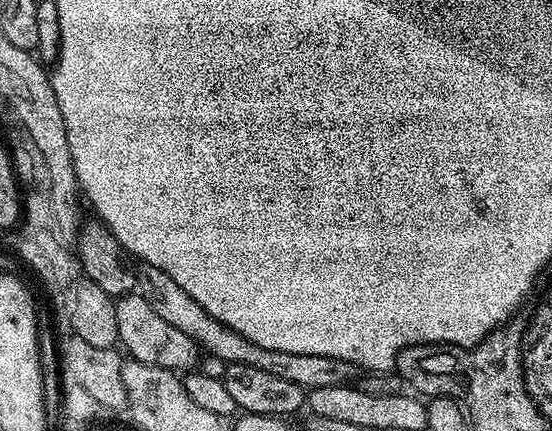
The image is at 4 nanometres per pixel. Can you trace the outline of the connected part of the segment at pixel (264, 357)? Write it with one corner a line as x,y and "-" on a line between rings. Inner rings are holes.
140,262
135,267
135,272
138,292
144,297
146,304
150,304
150,308
154,308
154,312
158,312
158,316
162,316
166,324
178,328
178,332
186,332
186,336
190,336
201,351
209,350
214,357
221,358
221,363
237,362
250,364
250,368
262,368
262,372
270,372
270,376
278,376
290,384
298,384
306,392
318,388
347,386
355,383
358,378
358,368
353,362
338,360
334,356
310,356
302,352
267,350
246,340
238,332
214,320
214,316
210,316
210,312
206,312
206,308
202,308
198,300
194,300
194,296
190,296
190,292
184,291
177,282
170,280
170,276
162,272
162,268
154,268
154,264

